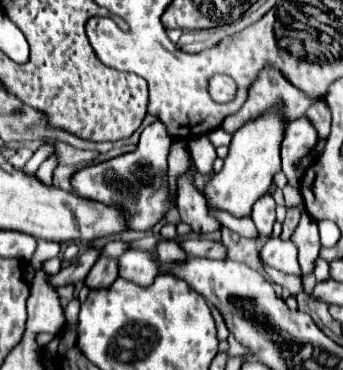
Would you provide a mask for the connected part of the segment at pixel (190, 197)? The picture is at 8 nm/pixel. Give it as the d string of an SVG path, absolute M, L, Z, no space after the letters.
M191 159L189 169L177 177L177 207L179 207L179 211L181 211L181 219L183 219L185 223L189 223L195 233L211 233L211 231L220 230L221 225L219 225L219 223L207 213L207 209L205 209L205 195L203 195L203 191L197 189L195 183L193 183L193 181L195 181L195 175L197 175L197 171L195 171L193 159Z

